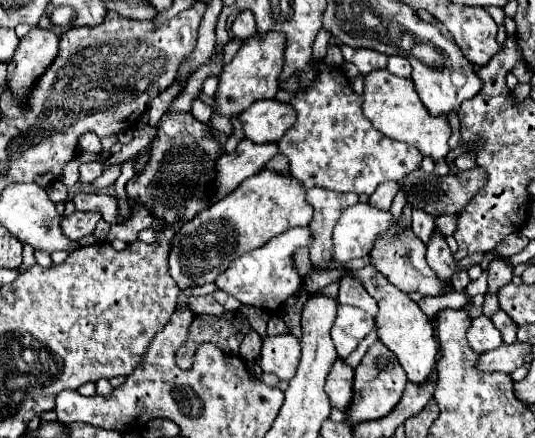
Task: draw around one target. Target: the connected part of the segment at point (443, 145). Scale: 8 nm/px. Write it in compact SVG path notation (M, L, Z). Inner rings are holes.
M386 69L368 73L364 77L362 109L364 109L364 117L386 137L414 145L424 157L430 157L432 161L440 161L448 155L448 151L450 151L448 139L452 135L450 123L446 117L430 117L430 111L426 109L426 105L422 105L412 79L396 77L396 75L388 73Z

